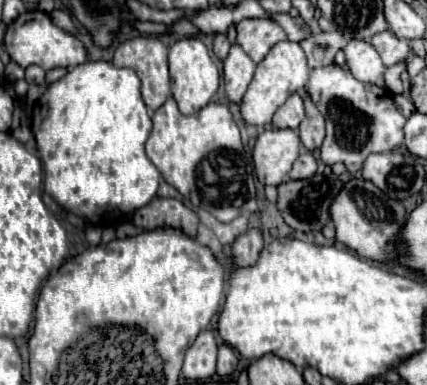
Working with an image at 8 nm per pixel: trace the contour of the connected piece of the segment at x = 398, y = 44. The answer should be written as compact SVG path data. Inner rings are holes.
M382 31L382 33L374 35L370 43L376 47L376 51L380 53L386 67L392 67L400 61L406 61L406 55L408 55L408 49L410 49L406 45L406 41L398 39L392 31Z

